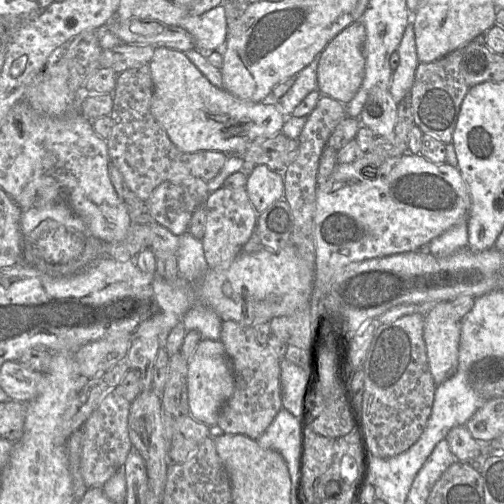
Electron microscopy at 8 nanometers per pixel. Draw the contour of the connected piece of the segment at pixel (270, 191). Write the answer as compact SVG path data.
M256 165L248 176L246 192L257 214L284 197L283 173L266 165Z

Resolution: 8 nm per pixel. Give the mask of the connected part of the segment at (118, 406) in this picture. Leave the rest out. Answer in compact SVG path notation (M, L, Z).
M115 389L109 392L81 426L83 429L80 469L87 488L103 487L110 477L123 468L132 449L128 432L131 403Z

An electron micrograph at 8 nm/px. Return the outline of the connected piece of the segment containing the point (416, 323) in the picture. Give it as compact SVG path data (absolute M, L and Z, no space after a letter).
M425 314L404 315L393 322L378 324L363 364L364 391L360 421L370 454L390 458L408 450L423 433L430 416L436 384L429 370L426 345L423 337Z

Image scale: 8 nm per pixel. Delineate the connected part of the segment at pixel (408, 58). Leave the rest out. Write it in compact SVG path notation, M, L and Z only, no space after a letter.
M408 23L406 26L397 52L400 61L392 73L389 91L395 102L399 103L406 95L410 94L419 64L413 23Z

